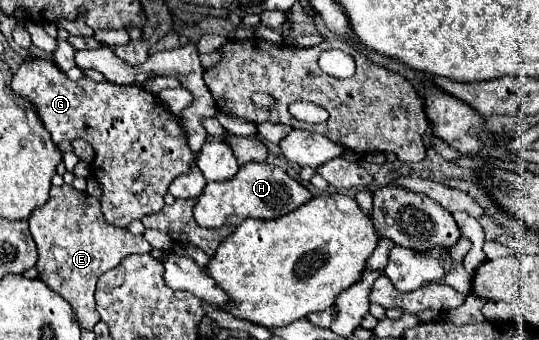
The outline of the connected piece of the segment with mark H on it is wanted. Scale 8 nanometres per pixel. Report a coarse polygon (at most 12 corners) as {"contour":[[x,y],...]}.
{"contour":[[247,162],[235,178],[207,182],[197,224],[271,220],[309,200],[285,170]]}

